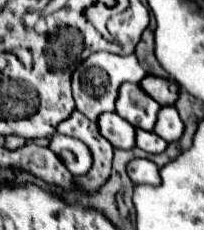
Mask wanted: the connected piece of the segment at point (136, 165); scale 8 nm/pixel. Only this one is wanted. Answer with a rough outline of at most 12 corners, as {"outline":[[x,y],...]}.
{"outline":[[149,159],[127,165],[129,179],[139,185],[159,185],[159,167]]}

